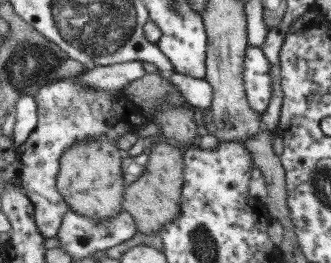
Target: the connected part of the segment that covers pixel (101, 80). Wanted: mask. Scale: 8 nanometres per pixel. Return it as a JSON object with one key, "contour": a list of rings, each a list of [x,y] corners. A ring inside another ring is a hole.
{"contour":[[[122,62],[122,64],[108,64],[108,66],[92,66],[88,68],[88,72],[76,76],[76,80],[80,84],[92,86],[92,88],[100,88],[106,92],[120,92],[122,88],[126,88],[128,82],[142,78],[146,72],[142,68],[142,62]]]}

